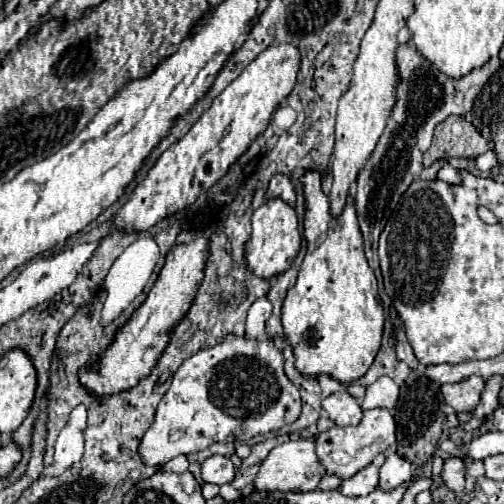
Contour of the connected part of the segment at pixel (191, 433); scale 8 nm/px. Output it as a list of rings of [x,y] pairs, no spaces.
[[[226,336],[220,344],[208,350],[200,350],[176,370],[172,386],[164,394],[156,410],[156,420],[140,442],[140,456],[148,466],[164,466],[178,454],[192,454],[208,448],[212,442],[236,442],[250,440],[252,436],[278,430],[300,416],[298,388],[284,374],[284,356],[268,340],[250,340],[246,336]]]

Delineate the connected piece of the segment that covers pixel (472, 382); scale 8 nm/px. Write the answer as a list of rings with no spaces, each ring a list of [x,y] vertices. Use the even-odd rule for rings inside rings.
[[[470,376],[468,380],[456,384],[444,384],[442,386],[444,402],[452,406],[456,412],[472,412],[480,402],[484,384],[486,382],[480,376]]]

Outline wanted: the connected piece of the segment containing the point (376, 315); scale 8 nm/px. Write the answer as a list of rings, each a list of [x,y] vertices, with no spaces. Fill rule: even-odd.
[[[316,168],[306,170],[300,182],[304,184],[304,198],[306,198],[304,200],[304,208],[306,208],[304,238],[308,246],[306,246],[302,268],[298,272],[298,280],[288,290],[288,296],[284,300],[284,308],[282,308],[284,336],[290,344],[294,344],[296,368],[300,368],[304,376],[318,376],[320,372],[328,372],[332,378],[340,380],[342,384],[350,384],[352,380],[358,380],[360,376],[364,376],[364,372],[370,368],[372,356],[376,356],[376,348],[380,348],[380,340],[382,340],[384,310],[376,290],[376,276],[364,256],[364,238],[358,226],[352,196],[348,194],[342,214],[332,216],[330,198],[322,188],[322,172],[318,172]],[[314,208],[324,208],[324,212],[314,218]]]

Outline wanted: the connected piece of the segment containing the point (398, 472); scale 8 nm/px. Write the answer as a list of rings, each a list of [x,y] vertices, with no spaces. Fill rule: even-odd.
[[[390,452],[386,456],[384,466],[380,468],[380,490],[394,490],[406,482],[412,482],[412,464],[408,464],[404,458],[396,456],[396,452]]]

